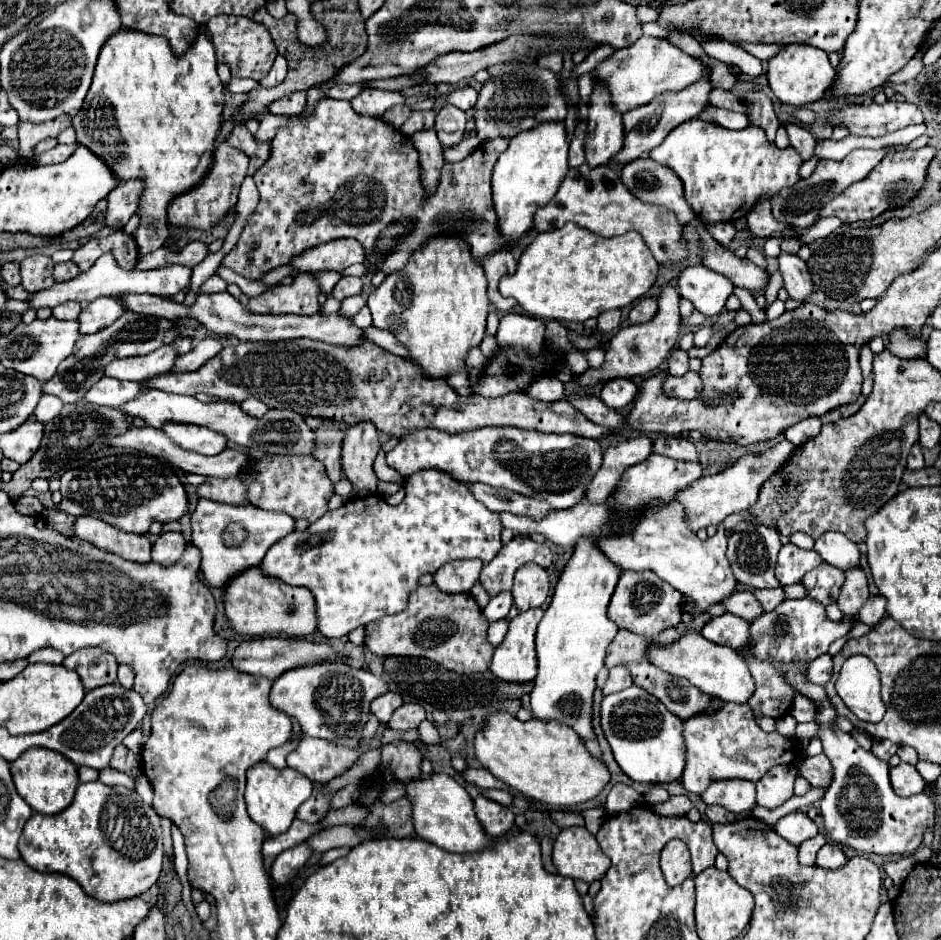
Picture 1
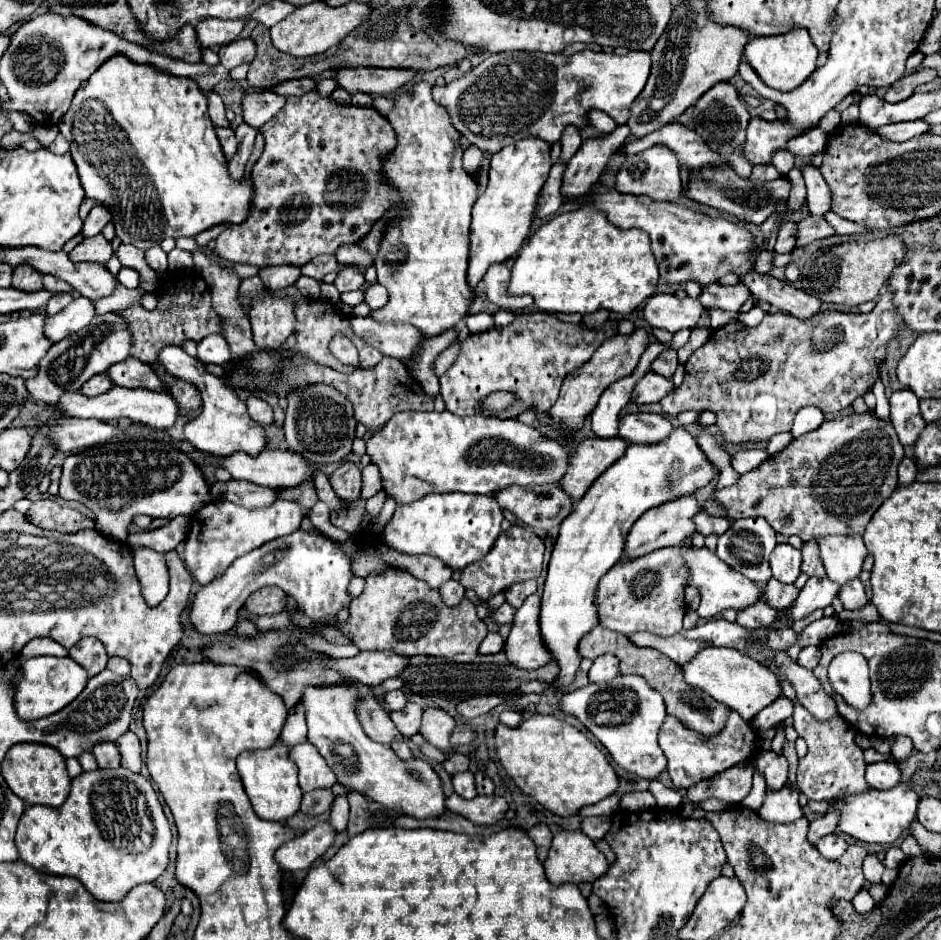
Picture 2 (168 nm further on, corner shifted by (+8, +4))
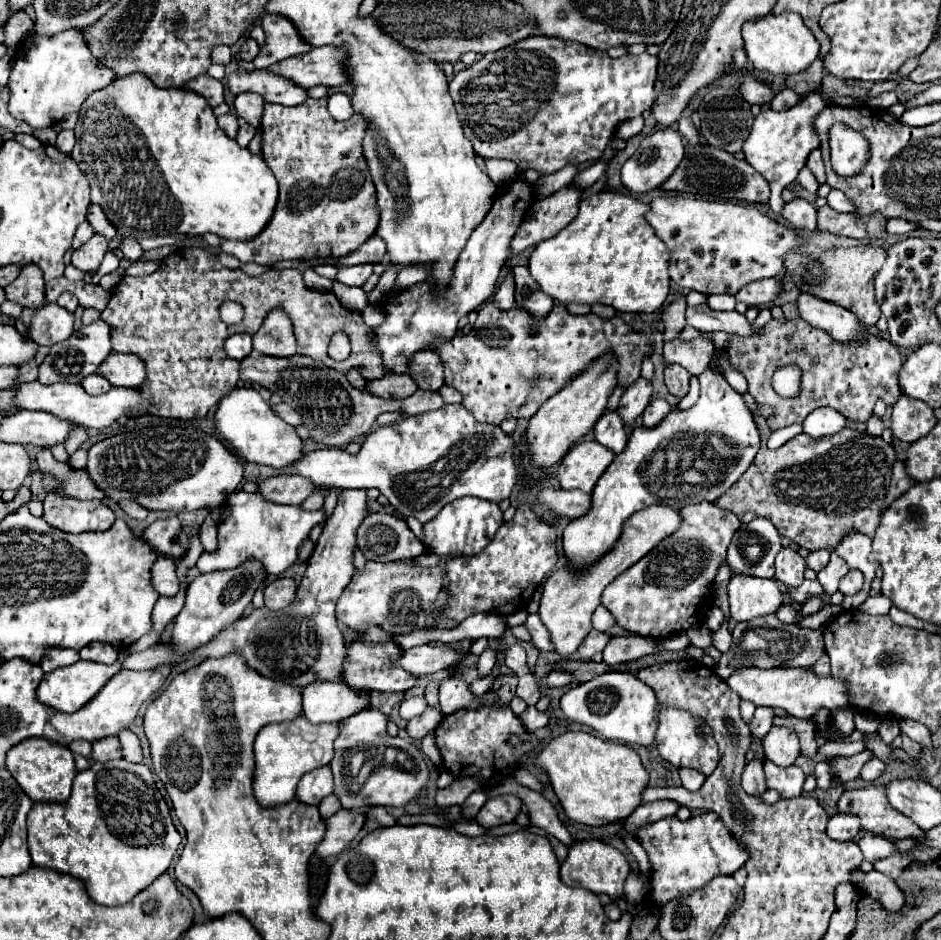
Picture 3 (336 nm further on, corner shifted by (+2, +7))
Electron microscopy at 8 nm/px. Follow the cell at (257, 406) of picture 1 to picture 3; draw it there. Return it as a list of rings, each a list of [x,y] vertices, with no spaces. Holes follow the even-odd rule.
[[[282,402],[282,404],[274,404],[272,410],[274,410],[274,414],[280,416],[286,424],[290,424],[290,426],[298,426],[298,424],[300,424],[300,414],[298,414],[292,406],[288,406],[288,404]]]

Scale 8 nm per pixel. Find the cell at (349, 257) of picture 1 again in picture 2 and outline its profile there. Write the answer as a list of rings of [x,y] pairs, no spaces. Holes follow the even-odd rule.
[[[352,243],[336,251],[336,261],[340,265],[356,265],[360,269],[366,269],[372,265],[372,255],[366,249],[362,249],[358,243]]]

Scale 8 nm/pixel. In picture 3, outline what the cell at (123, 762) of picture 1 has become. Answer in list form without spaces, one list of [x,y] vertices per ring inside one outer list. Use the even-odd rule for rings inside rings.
[[[104,738],[104,740],[96,740],[92,744],[92,760],[110,762],[110,760],[116,760],[116,758],[122,758],[118,738]]]

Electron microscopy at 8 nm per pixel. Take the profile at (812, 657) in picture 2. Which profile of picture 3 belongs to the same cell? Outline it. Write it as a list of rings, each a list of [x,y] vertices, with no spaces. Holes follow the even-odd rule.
[[[774,616],[754,618],[750,622],[738,622],[732,630],[732,646],[728,654],[724,654],[716,662],[716,674],[720,678],[726,678],[732,674],[732,670],[742,666],[760,666],[760,668],[776,668],[776,666],[800,666],[810,668],[822,654],[824,654],[824,632],[822,630],[806,630],[798,628],[794,624],[782,624]],[[760,632],[760,638],[750,638],[752,634]]]

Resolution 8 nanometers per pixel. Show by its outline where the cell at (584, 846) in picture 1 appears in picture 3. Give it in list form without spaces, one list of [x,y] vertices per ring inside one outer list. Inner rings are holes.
[[[576,840],[568,846],[568,856],[560,864],[560,878],[566,886],[580,886],[594,894],[608,894],[610,898],[622,898],[624,896],[624,880],[630,872],[630,864],[622,852],[608,846],[602,840]]]

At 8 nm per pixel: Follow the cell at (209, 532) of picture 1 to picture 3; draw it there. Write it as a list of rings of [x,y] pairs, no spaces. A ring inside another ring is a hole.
[[[232,492],[226,500],[228,516],[218,524],[218,548],[214,552],[202,552],[198,558],[198,570],[202,574],[214,570],[226,570],[240,566],[248,556],[266,564],[268,574],[280,576],[296,560],[300,542],[308,536],[314,524],[326,520],[326,510],[304,510],[302,506],[280,506],[262,500],[258,494]]]

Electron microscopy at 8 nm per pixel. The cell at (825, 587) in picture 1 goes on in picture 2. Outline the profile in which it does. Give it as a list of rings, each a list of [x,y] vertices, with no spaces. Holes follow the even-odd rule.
[[[810,539],[808,543],[804,543],[802,547],[802,571],[806,575],[826,575],[822,559],[820,559],[820,551],[818,551],[818,543],[816,539]]]

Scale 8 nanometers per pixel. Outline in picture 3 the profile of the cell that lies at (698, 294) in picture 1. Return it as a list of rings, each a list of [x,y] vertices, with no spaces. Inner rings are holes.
[[[766,278],[766,280],[756,280],[754,284],[746,284],[746,288],[740,288],[734,298],[736,302],[746,302],[748,306],[762,306],[762,304],[772,304],[782,290],[782,282],[778,278]]]

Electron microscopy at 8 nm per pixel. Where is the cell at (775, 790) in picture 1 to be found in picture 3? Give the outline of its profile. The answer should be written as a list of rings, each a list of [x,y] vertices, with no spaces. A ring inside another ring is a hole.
[[[772,728],[764,736],[764,752],[766,758],[772,760],[776,766],[788,768],[800,756],[798,736],[788,728]]]

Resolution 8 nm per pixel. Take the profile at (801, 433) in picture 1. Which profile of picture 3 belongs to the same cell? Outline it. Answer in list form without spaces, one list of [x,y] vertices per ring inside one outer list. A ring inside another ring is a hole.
[[[816,408],[810,416],[806,416],[802,426],[806,434],[820,438],[840,432],[846,426],[846,418],[840,412],[834,412],[834,408]]]

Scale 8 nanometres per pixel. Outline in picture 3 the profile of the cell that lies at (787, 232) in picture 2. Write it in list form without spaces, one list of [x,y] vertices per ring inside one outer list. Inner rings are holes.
[[[796,198],[792,202],[786,202],[782,210],[782,218],[790,228],[814,232],[816,230],[816,206],[810,204],[804,198]]]

